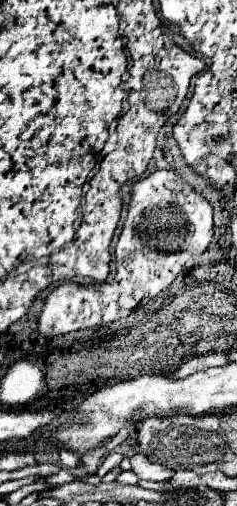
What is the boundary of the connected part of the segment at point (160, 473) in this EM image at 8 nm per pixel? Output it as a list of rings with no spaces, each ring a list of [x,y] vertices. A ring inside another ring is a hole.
[[[133,455],[131,465],[133,465],[133,473],[145,481],[163,481],[163,479],[171,477],[171,471],[167,467],[157,465],[157,463],[149,463],[143,455]],[[135,467],[137,467],[137,471],[135,471]]]

